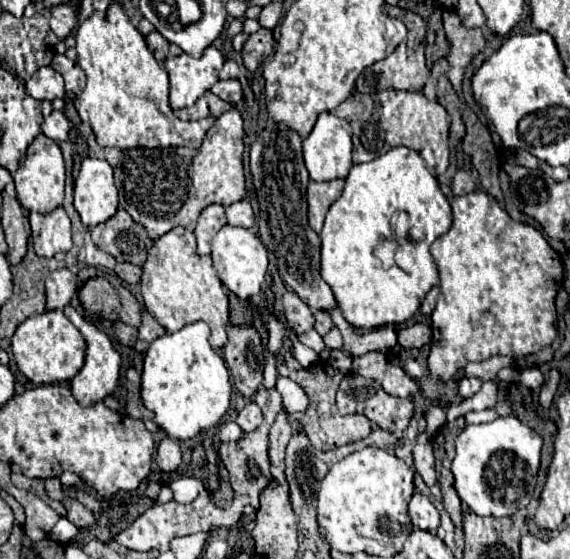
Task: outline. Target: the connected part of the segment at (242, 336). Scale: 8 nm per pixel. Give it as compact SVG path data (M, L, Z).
M229 324L229 342L223 348L225 364L233 376L233 384L243 398L251 398L263 382L263 344L253 326L239 328Z

